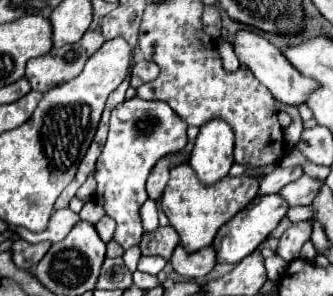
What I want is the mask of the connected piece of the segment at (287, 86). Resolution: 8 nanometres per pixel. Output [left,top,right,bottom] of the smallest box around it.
[235,30,317,106]

